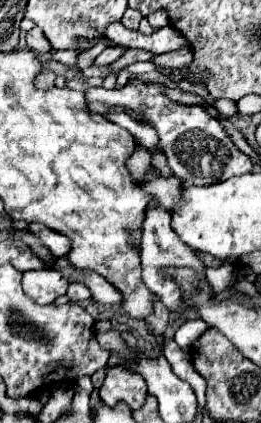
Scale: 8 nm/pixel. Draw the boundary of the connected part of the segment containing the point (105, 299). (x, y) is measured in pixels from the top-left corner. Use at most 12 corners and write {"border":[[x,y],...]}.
{"border":[[95,272],[77,274],[99,304],[119,306],[121,292]]}

